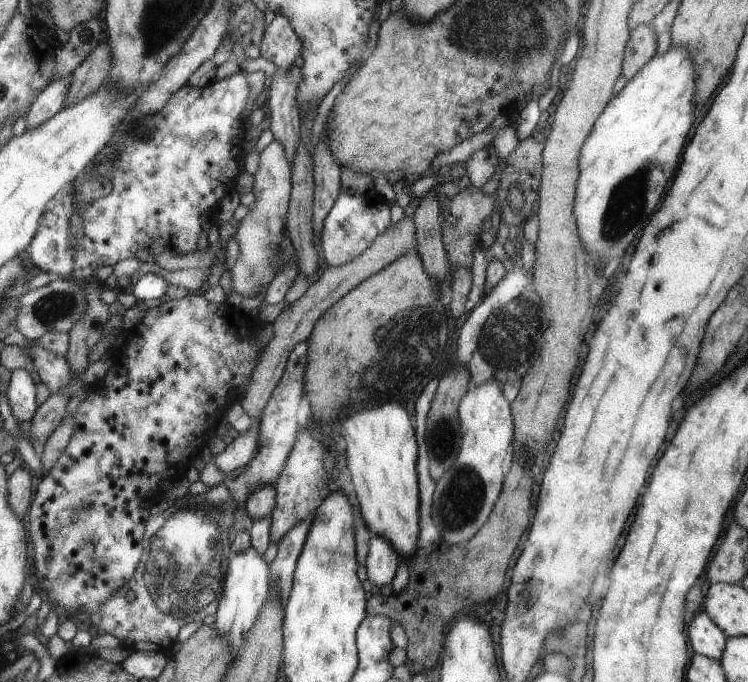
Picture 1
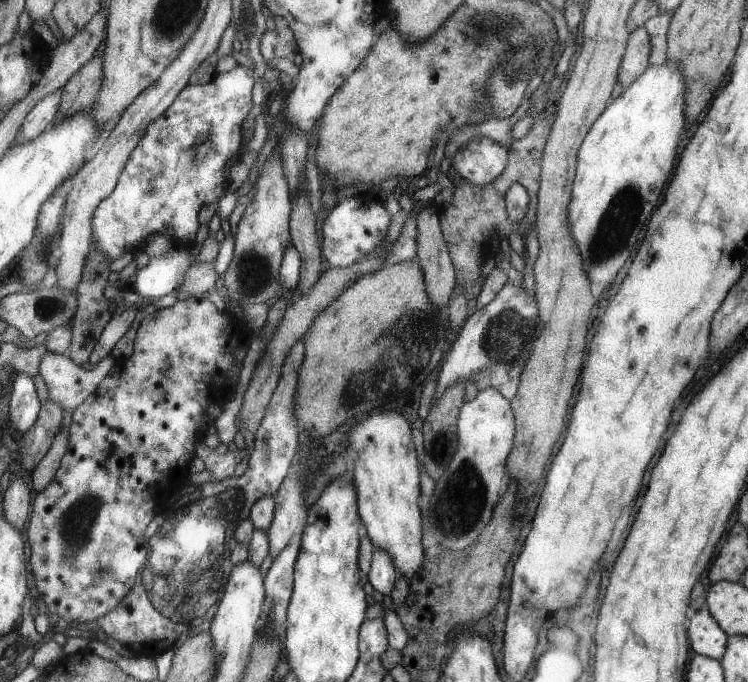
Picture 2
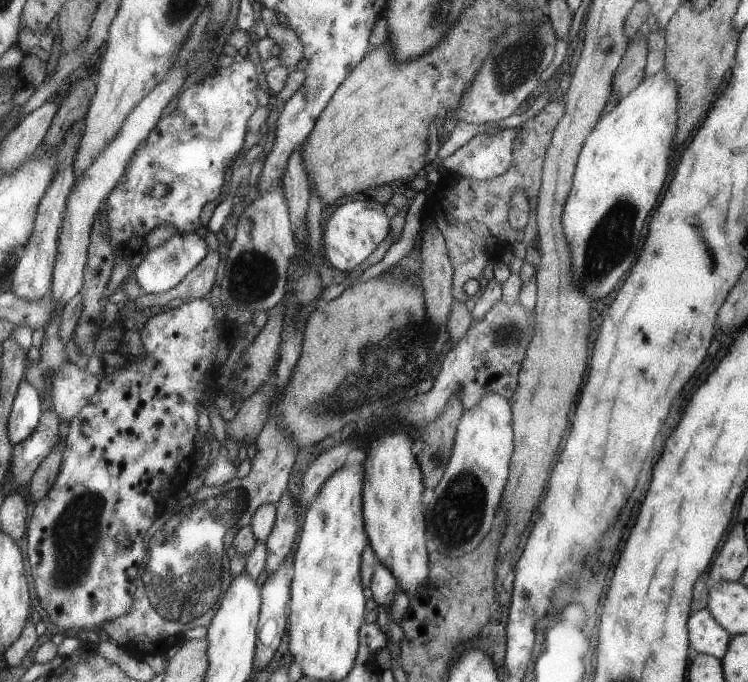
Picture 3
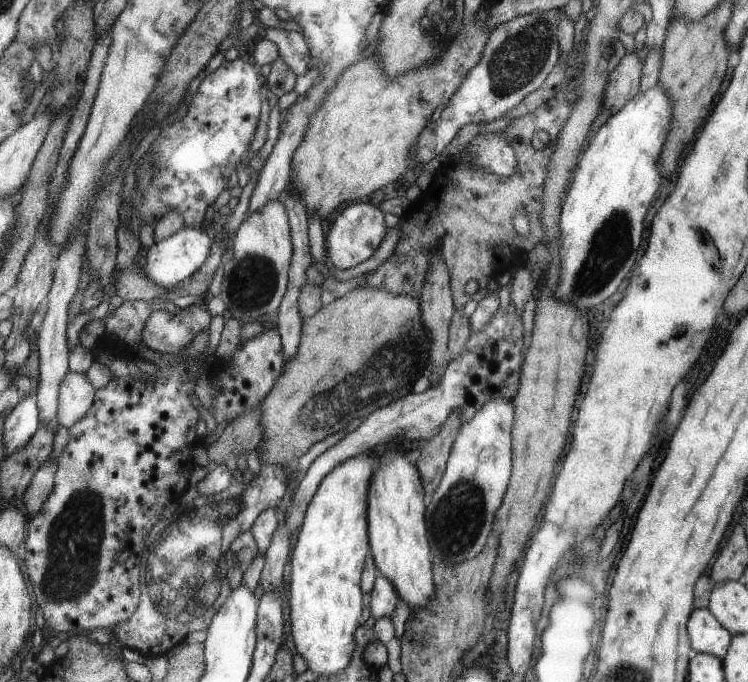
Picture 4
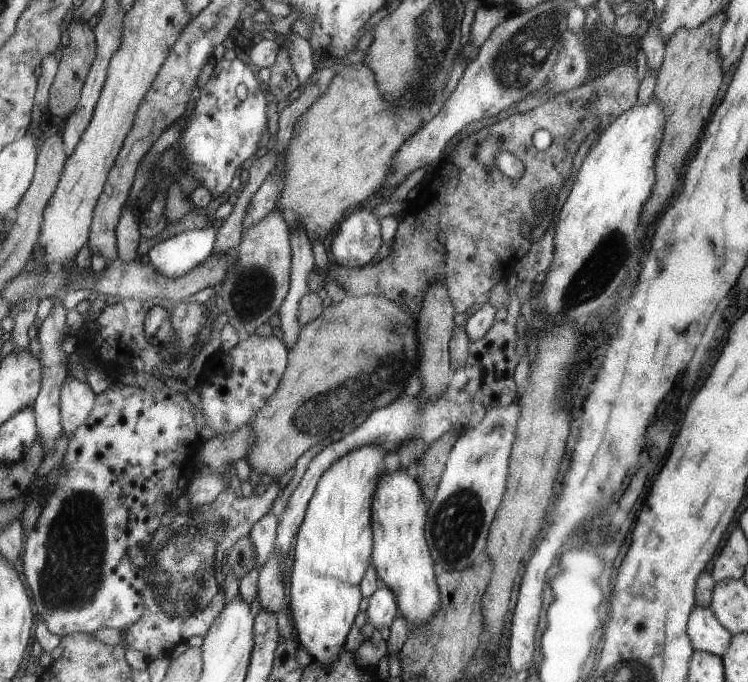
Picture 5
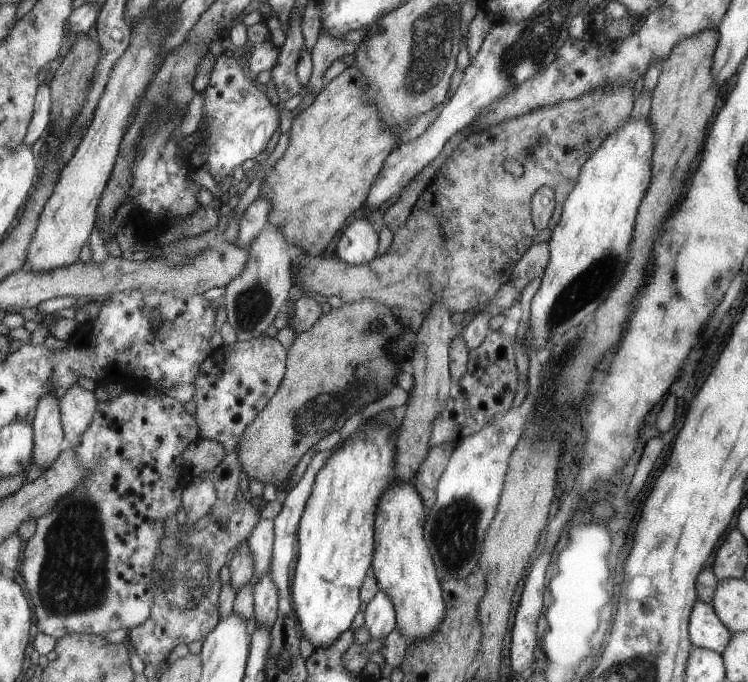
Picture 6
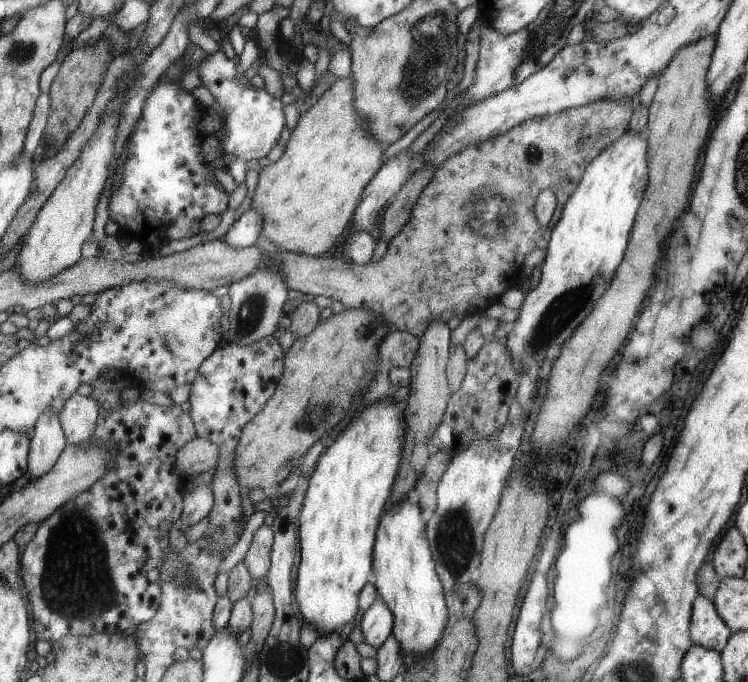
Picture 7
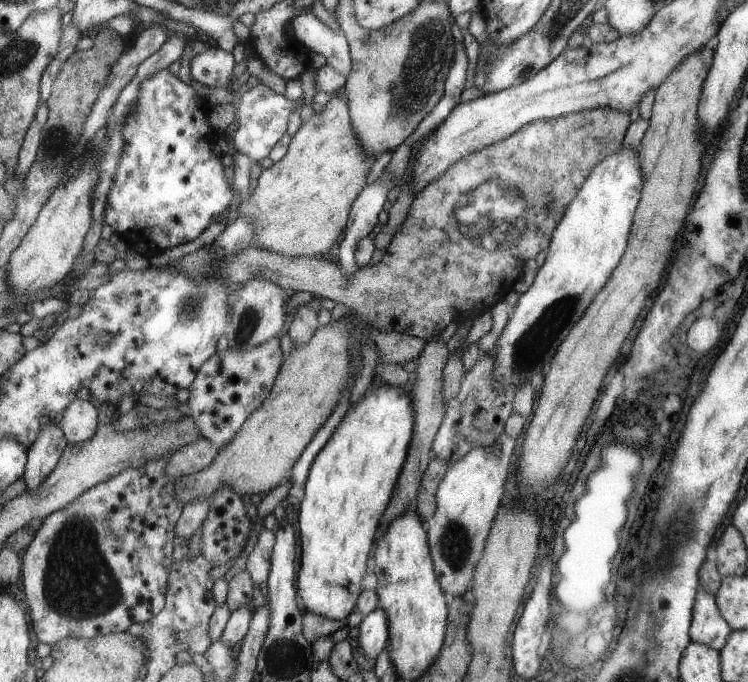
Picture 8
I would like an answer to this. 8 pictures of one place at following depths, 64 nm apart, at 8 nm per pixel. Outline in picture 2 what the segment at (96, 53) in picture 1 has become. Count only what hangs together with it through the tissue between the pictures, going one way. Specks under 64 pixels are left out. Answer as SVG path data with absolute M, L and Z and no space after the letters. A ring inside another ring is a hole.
M98 53L65 82L61 88L61 103L52 124L61 118L69 118L81 108L90 109L103 78L101 62L102 54Z

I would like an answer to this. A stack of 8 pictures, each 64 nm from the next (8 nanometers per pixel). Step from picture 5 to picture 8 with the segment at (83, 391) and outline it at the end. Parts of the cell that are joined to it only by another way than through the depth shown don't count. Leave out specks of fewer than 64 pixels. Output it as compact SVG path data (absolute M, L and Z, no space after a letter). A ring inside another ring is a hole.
M75 397L59 420L59 428L69 444L89 440L94 435L98 423L98 412L89 400Z

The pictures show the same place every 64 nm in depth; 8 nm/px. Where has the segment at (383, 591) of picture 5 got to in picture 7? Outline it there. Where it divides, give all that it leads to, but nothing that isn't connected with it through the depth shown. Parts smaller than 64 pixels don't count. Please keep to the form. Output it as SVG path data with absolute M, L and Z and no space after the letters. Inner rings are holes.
M377 597L371 606L363 612L359 622L363 643L377 650L385 638L393 631L394 615L387 604Z

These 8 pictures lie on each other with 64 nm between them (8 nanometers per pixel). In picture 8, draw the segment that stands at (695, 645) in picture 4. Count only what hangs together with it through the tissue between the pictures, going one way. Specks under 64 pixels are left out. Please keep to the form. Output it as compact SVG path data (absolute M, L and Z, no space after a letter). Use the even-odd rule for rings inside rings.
M701 588L698 590L699 596L694 598L694 612L690 618L690 637L693 642L707 645L709 648L718 651L721 647L725 646L726 640L729 638L729 634L732 631L730 625L722 617L722 613L719 612L717 602L714 595L703 592Z

